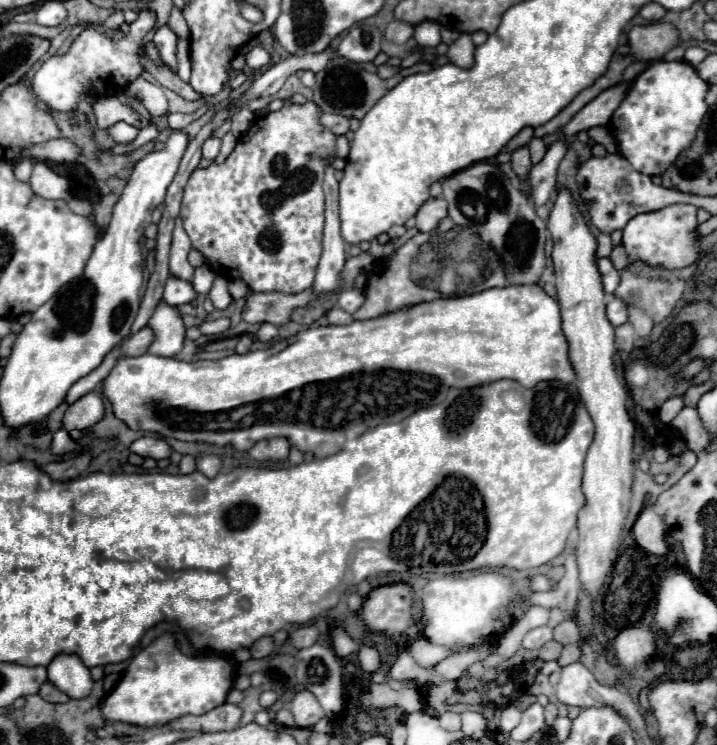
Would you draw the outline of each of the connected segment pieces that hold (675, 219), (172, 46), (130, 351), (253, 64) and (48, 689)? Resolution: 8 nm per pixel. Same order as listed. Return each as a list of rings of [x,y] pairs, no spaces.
[[[672,204],[668,208],[660,208],[656,212],[646,212],[634,216],[624,226],[624,238],[622,244],[626,252],[636,252],[638,260],[652,264],[652,266],[664,266],[664,268],[682,268],[698,260],[698,238],[696,238],[696,206],[692,204]]]
[[[162,26],[154,34],[154,44],[158,46],[164,64],[176,72],[176,34],[168,26]]]
[[[148,326],[142,328],[140,332],[136,332],[134,336],[130,336],[124,342],[124,346],[122,346],[124,356],[140,356],[140,354],[144,354],[150,348],[152,340],[154,340],[154,332]]]
[[[256,46],[256,48],[252,48],[252,50],[246,54],[246,64],[248,64],[250,68],[254,68],[254,70],[260,70],[260,68],[268,66],[270,60],[272,60],[270,54],[268,54],[262,46]]]
[[[44,682],[42,686],[40,686],[40,692],[38,692],[44,700],[48,700],[48,702],[68,702],[70,698],[64,694],[64,692],[60,692],[56,686],[52,686],[50,682]]]

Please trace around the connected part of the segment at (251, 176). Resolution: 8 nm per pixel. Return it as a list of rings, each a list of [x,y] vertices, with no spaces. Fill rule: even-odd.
[[[304,102],[304,104],[284,104],[278,112],[270,112],[262,118],[256,118],[254,124],[246,134],[240,136],[236,148],[232,154],[222,162],[222,164],[212,164],[204,170],[194,170],[186,188],[184,188],[184,198],[182,198],[182,210],[180,218],[184,220],[184,230],[188,232],[192,240],[192,248],[202,252],[206,258],[206,264],[218,274],[226,276],[230,280],[244,280],[252,292],[286,292],[286,294],[296,294],[304,292],[312,286],[314,274],[316,274],[316,264],[320,260],[320,244],[322,244],[322,230],[324,230],[324,192],[322,192],[322,180],[328,164],[332,164],[336,152],[336,134],[330,132],[326,126],[320,122],[320,108],[314,102]]]

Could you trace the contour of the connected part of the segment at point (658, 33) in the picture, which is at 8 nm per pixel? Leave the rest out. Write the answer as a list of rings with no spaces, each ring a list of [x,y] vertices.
[[[672,24],[632,26],[628,32],[628,44],[632,46],[636,60],[662,58],[670,48],[678,44],[678,32]]]

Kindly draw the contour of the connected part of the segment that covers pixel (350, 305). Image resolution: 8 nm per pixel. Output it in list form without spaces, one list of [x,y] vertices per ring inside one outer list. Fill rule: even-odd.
[[[350,288],[350,290],[344,290],[340,292],[340,298],[338,298],[338,306],[342,310],[346,310],[348,314],[354,314],[360,306],[364,304],[364,292],[362,290],[356,290],[356,288]]]

